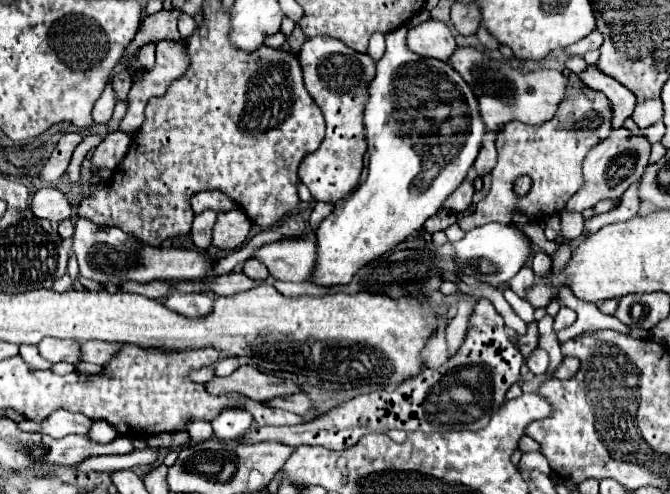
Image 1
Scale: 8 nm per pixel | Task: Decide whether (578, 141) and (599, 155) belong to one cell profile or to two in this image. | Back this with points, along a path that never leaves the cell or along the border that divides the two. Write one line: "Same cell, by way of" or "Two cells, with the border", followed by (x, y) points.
Two cells, with the border (564, 211), (566, 204), (583, 185), (582, 162), (586, 154), (594, 146), (606, 140), (613, 129)

